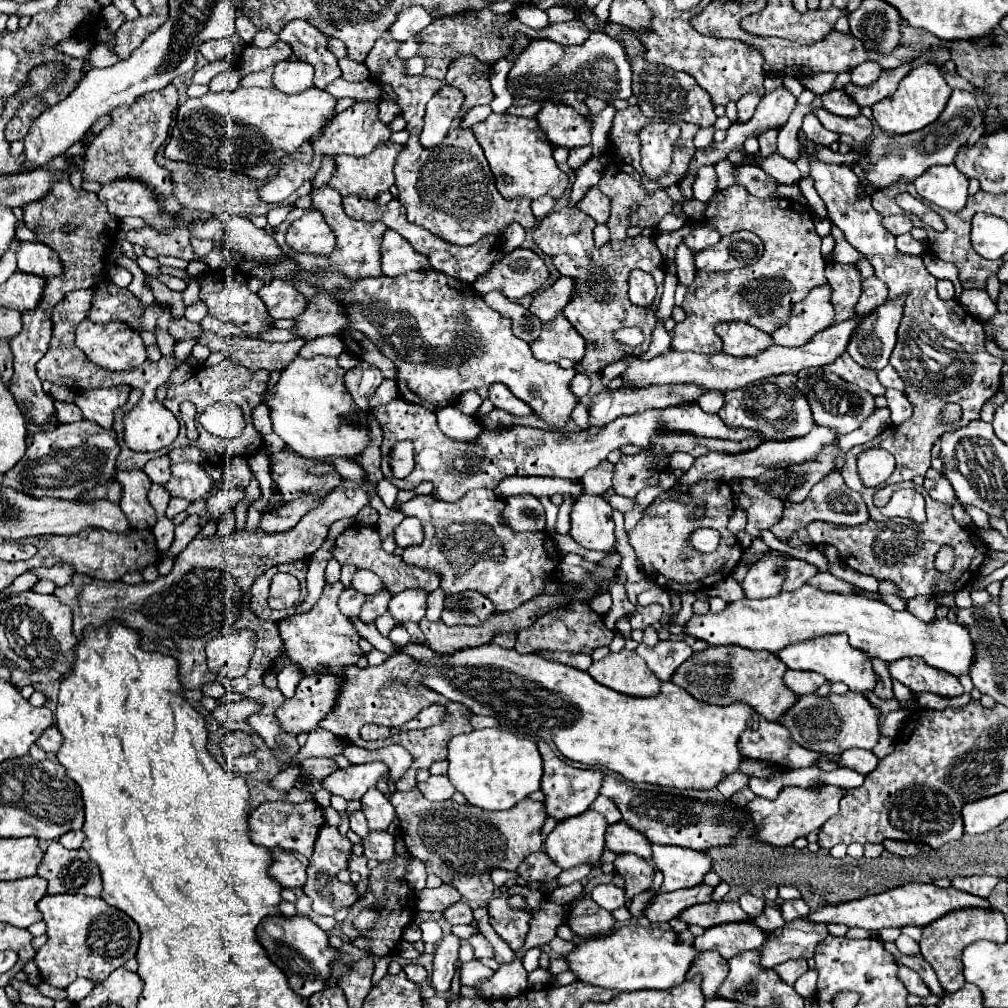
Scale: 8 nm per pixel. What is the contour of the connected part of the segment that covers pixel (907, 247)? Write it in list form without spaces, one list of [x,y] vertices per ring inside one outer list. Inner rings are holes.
[[[910,233],[906,235],[898,235],[896,237],[896,249],[900,253],[908,253],[908,255],[920,255],[924,251],[924,243],[916,241]]]

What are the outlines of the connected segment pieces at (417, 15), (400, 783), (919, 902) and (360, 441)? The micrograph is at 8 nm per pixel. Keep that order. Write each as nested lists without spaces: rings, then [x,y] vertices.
[[[420,7],[402,9],[398,13],[398,21],[390,27],[392,39],[398,41],[398,43],[404,43],[404,41],[408,41],[416,33],[420,33],[420,29],[424,29],[426,25],[430,25],[436,19],[438,17],[432,17],[430,13],[426,13],[426,9],[420,9]]]
[[[408,769],[406,775],[396,781],[396,789],[398,791],[412,791],[414,787],[416,787],[416,773],[410,773],[410,769]]]
[[[906,883],[878,895],[860,897],[840,905],[824,905],[818,911],[806,915],[806,919],[812,923],[842,923],[846,927],[862,927],[862,929],[884,929],[884,927],[904,927],[904,925],[924,927],[950,911],[966,909],[966,907],[990,907],[990,903],[986,899],[980,899],[976,895],[952,887],[940,889],[936,885],[926,885],[926,883]]]
[[[296,357],[280,371],[278,383],[264,391],[262,403],[270,409],[272,429],[294,453],[304,457],[346,459],[364,453],[370,441],[368,423],[344,387],[344,373],[336,357]]]

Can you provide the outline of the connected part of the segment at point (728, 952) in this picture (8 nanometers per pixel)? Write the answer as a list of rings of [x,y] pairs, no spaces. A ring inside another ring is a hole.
[[[732,923],[732,925],[716,925],[706,929],[704,935],[696,937],[694,947],[698,951],[714,949],[724,959],[732,959],[736,953],[758,949],[764,941],[764,933],[754,923]]]

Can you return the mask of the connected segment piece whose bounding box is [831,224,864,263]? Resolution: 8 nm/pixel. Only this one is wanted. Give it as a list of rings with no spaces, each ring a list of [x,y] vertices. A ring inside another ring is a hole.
[[[832,224],[831,233],[834,235],[834,241],[836,241],[834,251],[832,251],[832,259],[836,263],[856,263],[858,259],[864,259],[862,253],[858,253],[856,249],[852,249],[852,245],[848,245],[844,233],[834,224]]]

